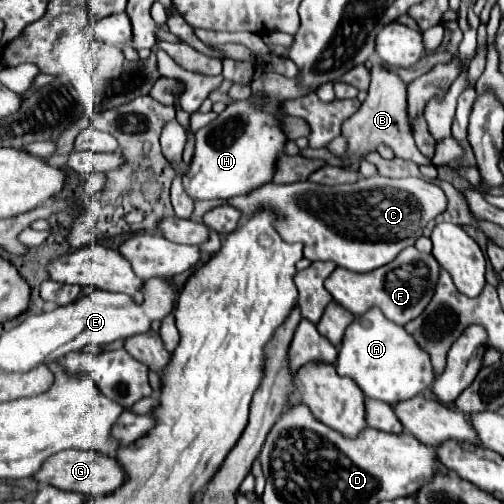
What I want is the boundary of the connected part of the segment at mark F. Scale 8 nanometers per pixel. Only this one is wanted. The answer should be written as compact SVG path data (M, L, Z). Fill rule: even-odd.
M409 246L397 256L397 260L393 260L393 262L385 264L385 268L377 268L369 274L355 274L345 268L335 268L333 274L325 280L325 288L335 298L337 304L341 304L355 316L365 314L369 308L377 306L389 320L403 326L409 320L417 318L421 314L421 310L425 310L425 306L429 304L429 300L435 292L439 268L441 266L437 264L437 260L431 254L423 254L415 246Z

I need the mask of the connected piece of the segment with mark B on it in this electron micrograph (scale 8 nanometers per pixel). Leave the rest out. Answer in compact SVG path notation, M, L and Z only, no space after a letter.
M379 64L371 68L371 86L367 90L367 100L361 104L361 108L343 124L343 136L347 138L349 146L347 152L355 158L369 150L375 150L377 144L387 144L393 148L393 152L403 160L413 160L415 164L433 164L431 158L423 156L411 136L409 118L407 118L407 86L405 82L381 68Z

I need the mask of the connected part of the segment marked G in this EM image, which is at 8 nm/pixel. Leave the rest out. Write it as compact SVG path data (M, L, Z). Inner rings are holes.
M63 450L63 452L57 452L57 454L49 456L49 460L45 460L45 464L35 474L35 478L41 484L51 484L55 488L69 490L69 492L81 492L81 494L93 496L93 498L113 494L127 480L125 470L119 464L119 460L103 456L99 452L91 452L91 450Z

